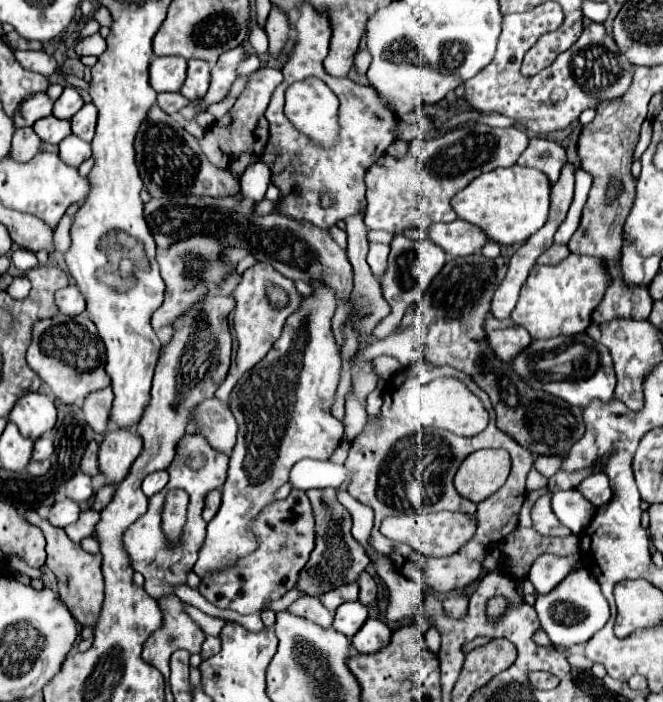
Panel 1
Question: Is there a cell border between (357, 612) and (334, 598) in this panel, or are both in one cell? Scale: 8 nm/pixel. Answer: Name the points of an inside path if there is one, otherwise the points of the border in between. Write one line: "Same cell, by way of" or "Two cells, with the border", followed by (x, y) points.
Two cells, with the border (334, 614), (336, 613), (336, 610), (342, 604), (344, 604), (344, 602), (359, 600)

